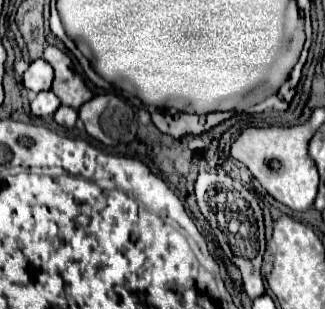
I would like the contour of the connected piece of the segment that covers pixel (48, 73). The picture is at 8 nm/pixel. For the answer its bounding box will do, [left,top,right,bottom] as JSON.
[24,59,54,93]

